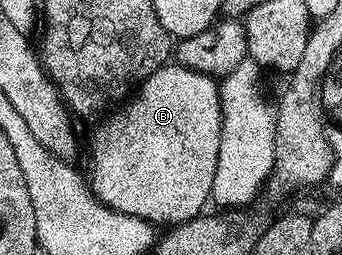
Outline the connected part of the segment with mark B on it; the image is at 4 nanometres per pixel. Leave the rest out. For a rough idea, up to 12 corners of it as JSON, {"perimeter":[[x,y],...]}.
{"perimeter":[[174,62],[91,140],[98,200],[174,226],[211,200],[216,77]]}

